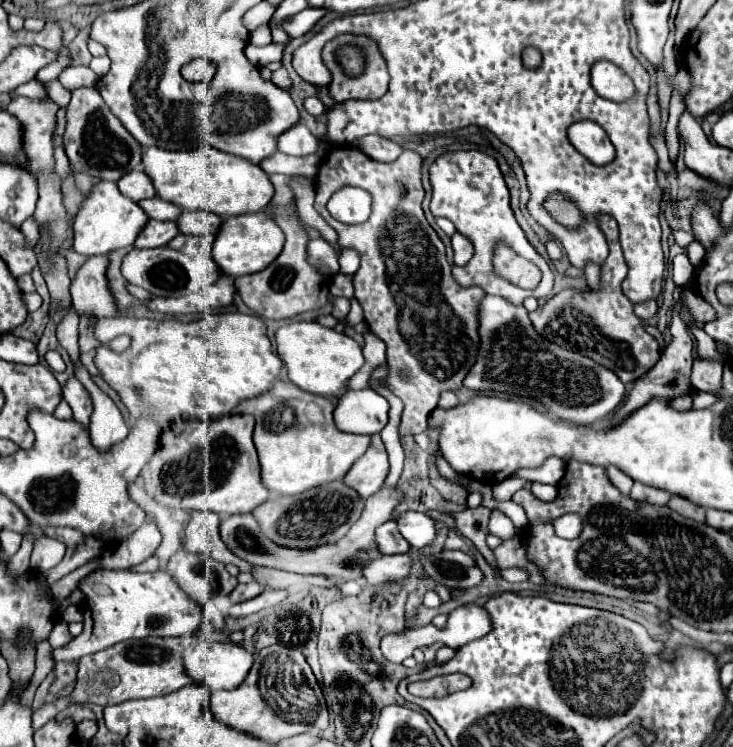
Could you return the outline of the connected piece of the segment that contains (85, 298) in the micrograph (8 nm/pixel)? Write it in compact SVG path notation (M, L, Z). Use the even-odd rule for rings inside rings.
M95 257L95 261L87 261L75 275L71 283L73 309L79 315L91 317L119 317L115 299L109 289L107 279L109 257Z

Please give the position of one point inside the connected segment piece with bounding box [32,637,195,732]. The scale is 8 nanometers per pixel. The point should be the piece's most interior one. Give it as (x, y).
(151, 667)

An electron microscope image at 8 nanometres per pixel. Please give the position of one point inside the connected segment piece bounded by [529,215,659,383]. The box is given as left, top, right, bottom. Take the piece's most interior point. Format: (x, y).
(602, 325)

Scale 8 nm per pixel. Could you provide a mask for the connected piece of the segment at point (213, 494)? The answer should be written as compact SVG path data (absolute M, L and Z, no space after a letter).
M227 415L215 421L175 421L161 435L161 449L141 475L145 491L165 507L201 509L217 515L251 513L269 499L253 445L253 417Z

